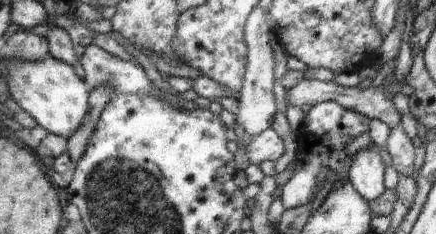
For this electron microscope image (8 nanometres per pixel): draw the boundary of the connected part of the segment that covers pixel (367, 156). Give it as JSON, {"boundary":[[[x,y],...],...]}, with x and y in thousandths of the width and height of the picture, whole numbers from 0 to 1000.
{"boundary":[[[858,607],[807,662],[798,765],[842,863],[858,859],[885,816],[881,756],[883,701]]]}

